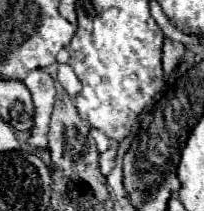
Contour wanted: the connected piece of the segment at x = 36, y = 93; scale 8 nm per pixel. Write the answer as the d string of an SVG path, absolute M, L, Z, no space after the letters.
M33 70L27 74L23 84L31 90L35 116L33 116L33 130L29 136L29 146L37 150L47 148L47 132L49 132L49 116L55 104L55 82L43 70Z

